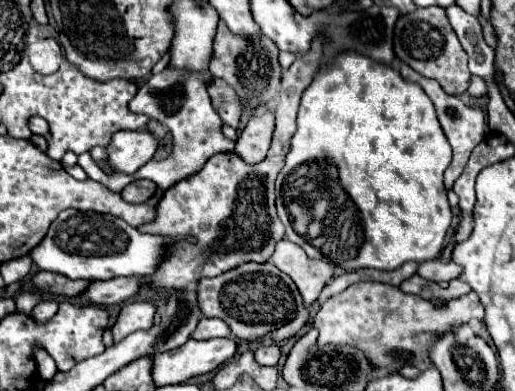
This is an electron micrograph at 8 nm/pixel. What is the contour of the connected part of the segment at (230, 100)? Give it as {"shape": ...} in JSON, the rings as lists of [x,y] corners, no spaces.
{"shape":[[[212,79],[208,83],[208,93],[212,97],[212,105],[218,111],[218,115],[222,117],[222,121],[234,129],[238,129],[240,125],[240,117],[242,117],[242,101],[236,97],[236,91],[226,85],[222,79]]]}

